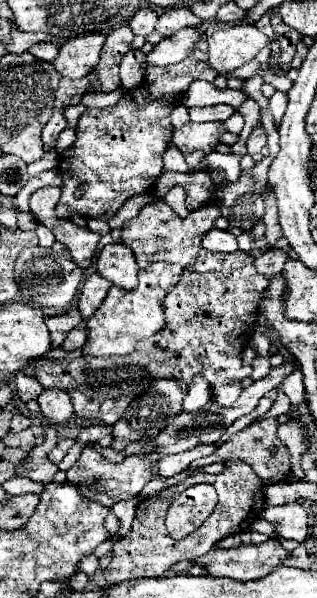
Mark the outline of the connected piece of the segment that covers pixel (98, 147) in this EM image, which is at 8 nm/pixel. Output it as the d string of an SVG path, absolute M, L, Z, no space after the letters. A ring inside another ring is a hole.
M195 50L177 64L169 64L165 68L163 66L147 68L147 82L143 82L133 92L125 92L123 98L111 108L87 109L80 116L77 128L75 128L77 142L73 144L73 148L63 152L59 158L57 172L63 178L63 196L61 196L61 202L57 204L55 212L65 218L71 210L77 210L83 216L101 218L107 222L123 206L125 200L129 200L131 196L137 196L137 194L151 192L151 188L155 190L155 184L157 184L155 180L163 174L163 154L165 154L165 150L171 142L171 134L173 134L173 126L169 120L171 110L181 104L183 94L187 92L191 82L195 82L195 80L213 82L215 76L217 76L217 72L207 64L207 52ZM79 186L83 186L83 196L75 198L73 194Z

